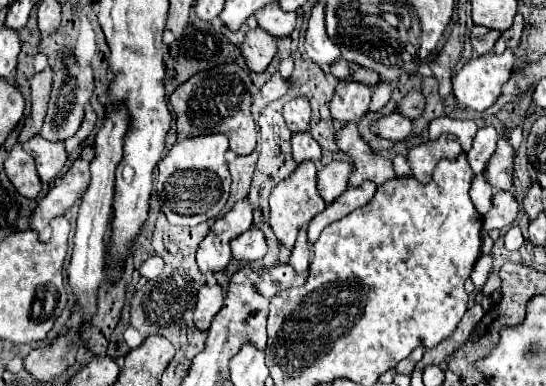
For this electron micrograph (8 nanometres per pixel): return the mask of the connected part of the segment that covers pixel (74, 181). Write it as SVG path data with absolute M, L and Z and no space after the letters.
M84 147L80 157L74 161L70 171L64 175L64 179L48 191L48 195L38 203L30 217L30 227L38 231L38 237L42 241L48 241L52 235L50 221L58 215L64 215L74 203L80 203L82 195L88 189L90 183L90 163L96 157L94 147Z

